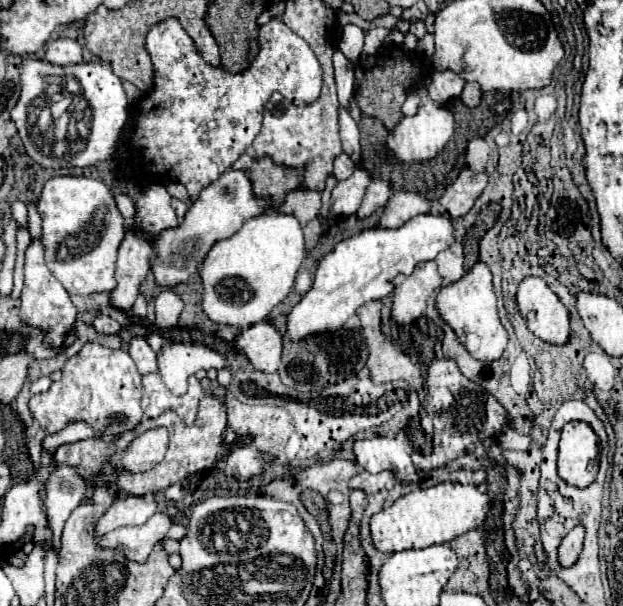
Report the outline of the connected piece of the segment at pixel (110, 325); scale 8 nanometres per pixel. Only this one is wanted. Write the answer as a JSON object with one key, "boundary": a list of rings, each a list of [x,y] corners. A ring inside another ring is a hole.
{"boundary":[[[99,316],[95,322],[93,322],[93,328],[101,334],[119,334],[121,332],[121,326],[117,320],[109,318],[109,316]]]}

